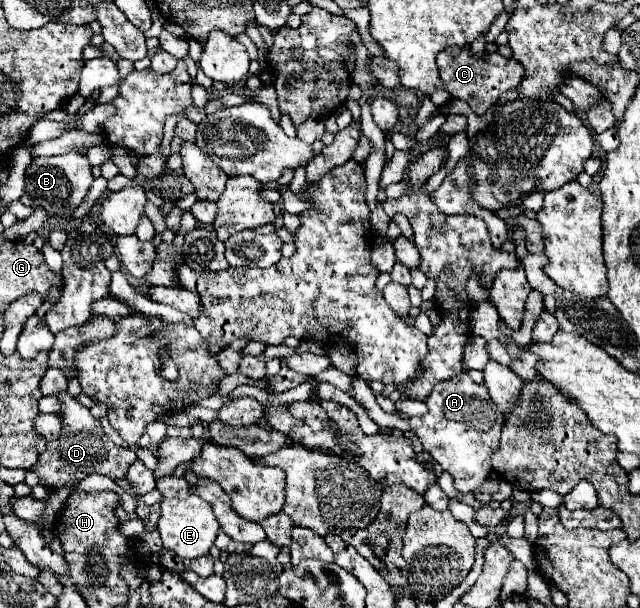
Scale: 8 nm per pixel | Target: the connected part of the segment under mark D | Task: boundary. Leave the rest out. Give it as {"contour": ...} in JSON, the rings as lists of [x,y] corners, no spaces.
{"contour":[[[62,392],[58,394],[58,398],[62,402],[60,414],[62,414],[64,428],[60,438],[46,444],[46,450],[40,454],[38,462],[34,464],[34,472],[40,476],[40,484],[46,488],[62,488],[70,480],[80,482],[86,474],[92,474],[92,472],[106,474],[110,478],[124,478],[126,468],[130,468],[130,464],[138,460],[134,450],[116,446],[112,440],[108,440],[100,426],[100,420],[92,418],[90,410],[80,402],[76,402],[72,394]]]}

